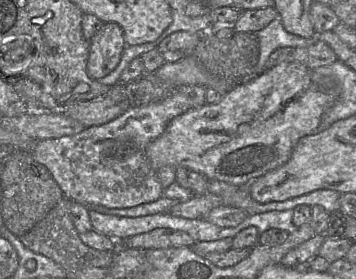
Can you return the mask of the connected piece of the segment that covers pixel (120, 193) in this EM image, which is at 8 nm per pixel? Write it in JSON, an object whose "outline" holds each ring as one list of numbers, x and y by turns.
{"outline":[[177,89,164,99,148,105,133,106,113,120,102,125,86,127,80,133,58,138,37,140,30,153,43,164,63,192,63,197,84,206,100,205,107,208,130,208,158,200,164,189,146,154,148,144,159,137,168,123,191,108,184,89]]}

